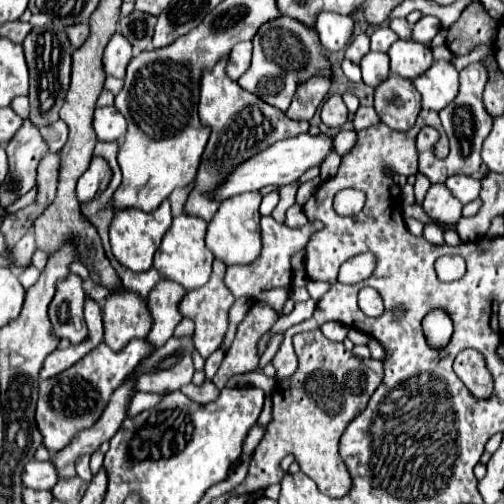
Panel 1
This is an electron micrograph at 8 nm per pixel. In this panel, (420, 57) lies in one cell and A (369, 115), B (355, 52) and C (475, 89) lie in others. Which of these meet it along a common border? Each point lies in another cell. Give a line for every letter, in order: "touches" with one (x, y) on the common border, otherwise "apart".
A: apart
B: apart
C: apart

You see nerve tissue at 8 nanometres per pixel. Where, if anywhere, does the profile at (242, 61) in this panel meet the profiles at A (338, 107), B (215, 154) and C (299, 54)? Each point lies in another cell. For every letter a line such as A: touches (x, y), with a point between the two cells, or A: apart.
A: apart
B: touches (226, 71)
C: touches (251, 60)

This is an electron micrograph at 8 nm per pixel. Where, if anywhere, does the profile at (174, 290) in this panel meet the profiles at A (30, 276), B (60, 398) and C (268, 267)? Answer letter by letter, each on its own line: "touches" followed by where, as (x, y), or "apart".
A: apart
B: touches (150, 342)
C: apart

